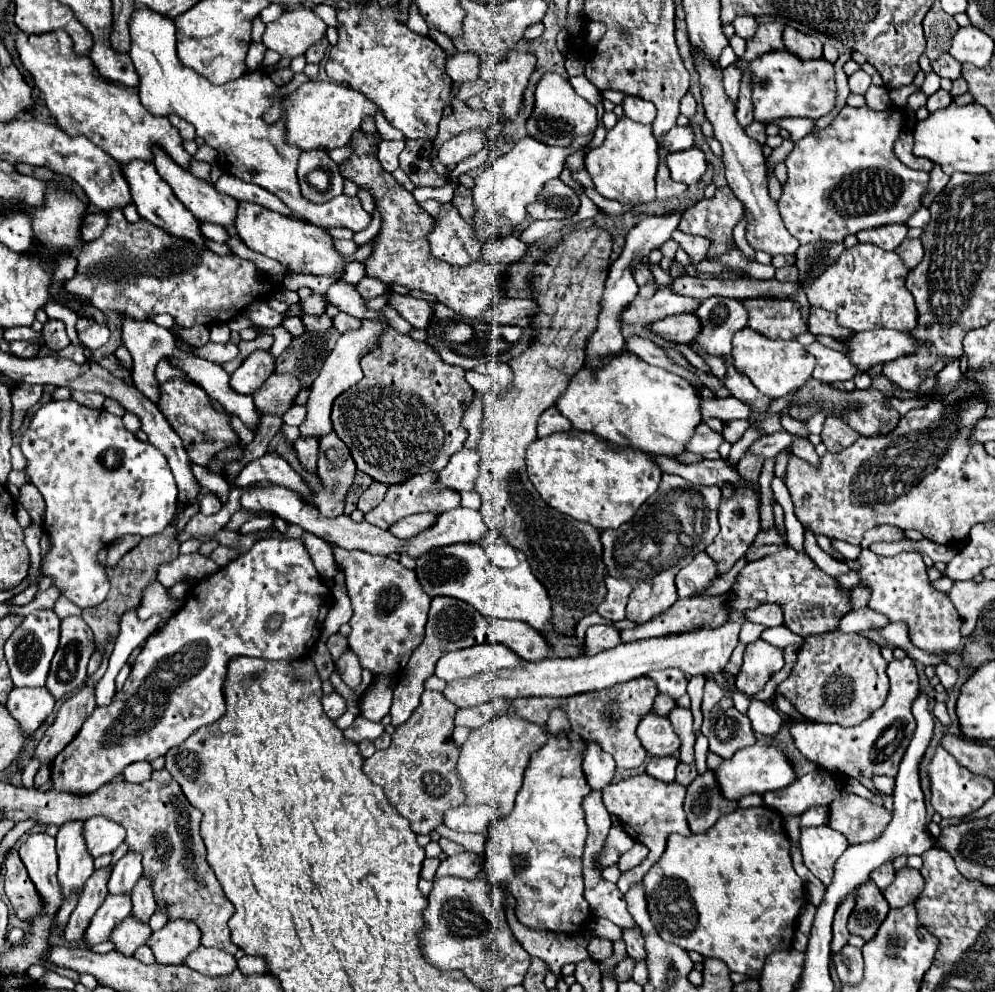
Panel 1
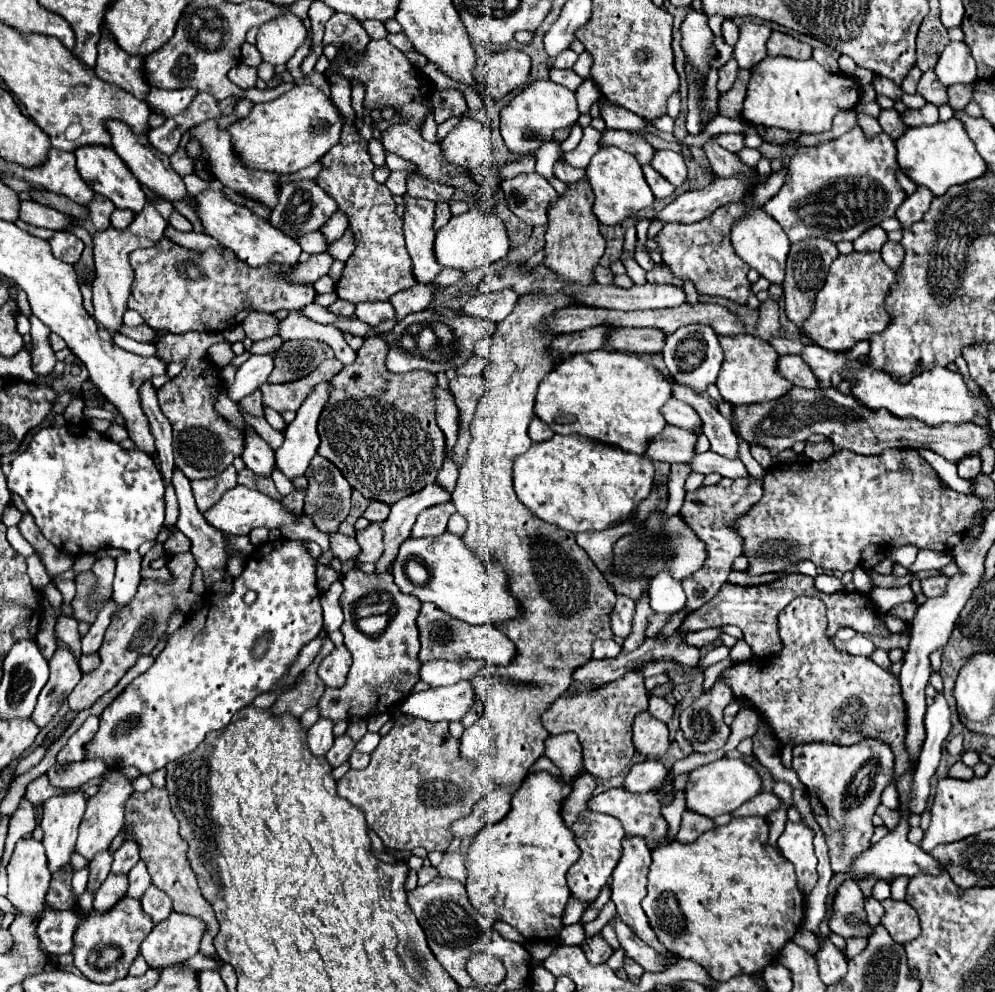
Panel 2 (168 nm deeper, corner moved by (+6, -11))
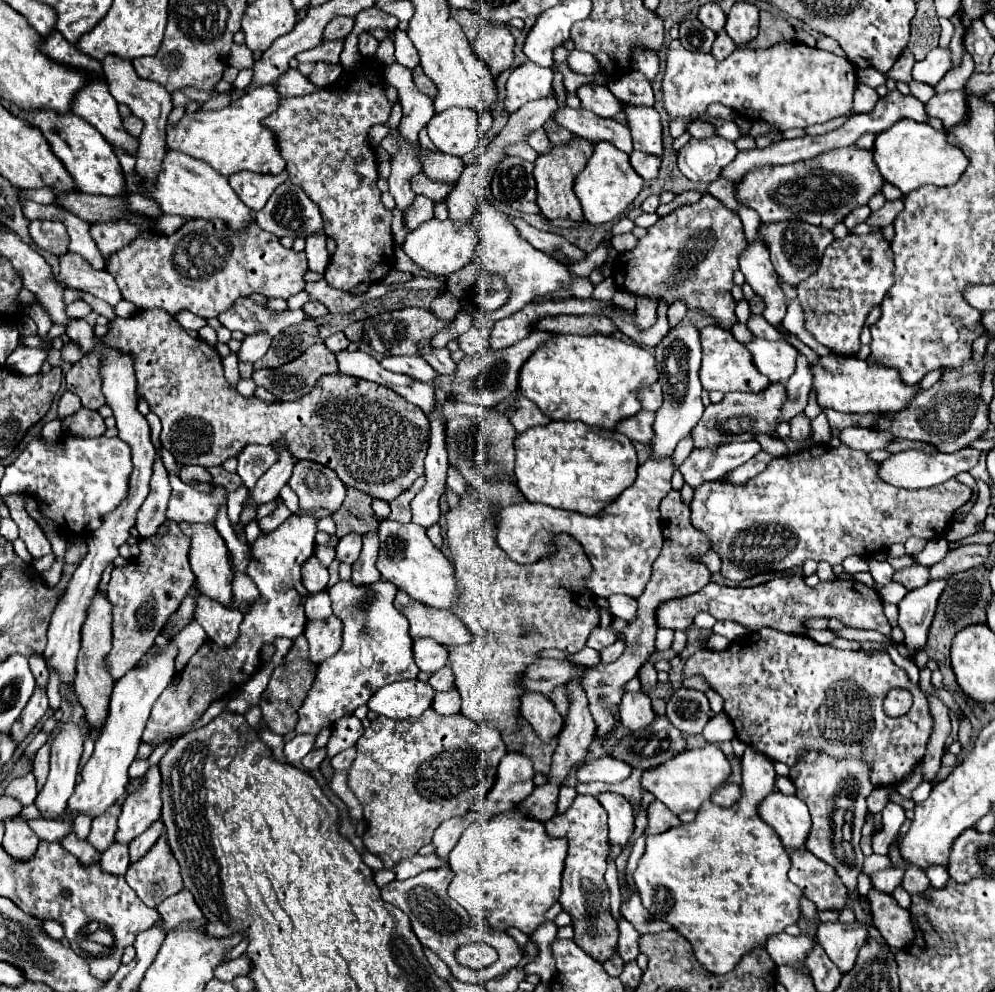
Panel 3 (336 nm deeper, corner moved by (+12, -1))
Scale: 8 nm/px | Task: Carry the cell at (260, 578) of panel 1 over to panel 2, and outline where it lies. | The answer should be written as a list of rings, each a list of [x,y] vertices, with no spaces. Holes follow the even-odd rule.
[[[282,538],[282,542],[266,542],[252,552],[242,576],[234,580],[234,592],[228,596],[210,596],[208,604],[168,638],[156,662],[100,714],[100,730],[88,744],[88,758],[102,758],[106,764],[136,766],[142,774],[164,768],[168,762],[196,750],[208,732],[226,728],[234,712],[268,692],[288,672],[300,648],[314,640],[320,630],[322,606],[320,590],[316,588],[316,560],[300,540]],[[252,588],[258,592],[258,598],[252,606],[246,606],[242,596]],[[262,636],[270,638],[270,646],[264,656],[256,658],[252,650]]]

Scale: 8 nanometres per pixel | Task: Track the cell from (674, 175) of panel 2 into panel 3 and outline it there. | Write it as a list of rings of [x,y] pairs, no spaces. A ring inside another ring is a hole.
[[[624,106],[628,126],[634,140],[634,150],[642,150],[646,154],[656,154],[662,158],[662,124],[660,114],[654,108],[636,108]]]

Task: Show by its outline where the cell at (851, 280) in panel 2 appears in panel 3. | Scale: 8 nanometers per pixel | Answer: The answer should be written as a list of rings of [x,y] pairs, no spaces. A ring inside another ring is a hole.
[[[870,232],[864,236],[848,234],[844,240],[834,240],[826,248],[818,270],[810,278],[806,278],[804,282],[800,282],[796,286],[798,302],[800,302],[802,312],[804,312],[804,328],[820,344],[832,348],[832,352],[848,354],[848,356],[856,354],[860,350],[860,332],[862,332],[862,326],[864,326],[870,310],[882,302],[888,288],[892,286],[892,270],[894,270],[892,250],[880,232]]]

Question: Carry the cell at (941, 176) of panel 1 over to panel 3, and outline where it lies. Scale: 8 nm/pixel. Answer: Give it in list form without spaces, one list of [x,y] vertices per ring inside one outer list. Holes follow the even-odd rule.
[[[898,198],[898,200],[886,202],[878,212],[872,212],[866,222],[884,228],[884,226],[890,226],[890,224],[894,222],[894,218],[896,218],[902,210],[904,210],[904,202],[902,202],[902,198]]]

